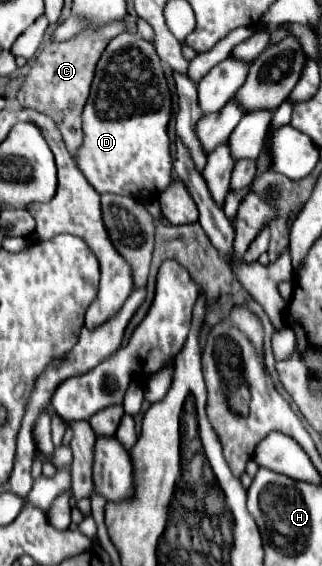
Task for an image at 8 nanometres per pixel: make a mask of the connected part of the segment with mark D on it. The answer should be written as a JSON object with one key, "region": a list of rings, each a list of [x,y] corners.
{"region":[[[124,32],[116,36],[104,50],[96,68],[92,92],[82,114],[84,142],[76,152],[76,166],[82,170],[82,174],[92,184],[92,188],[96,188],[98,194],[120,194],[140,198],[140,192],[148,190],[156,198],[172,182],[172,154],[168,138],[170,116],[172,94],[156,48],[138,34]]]}

